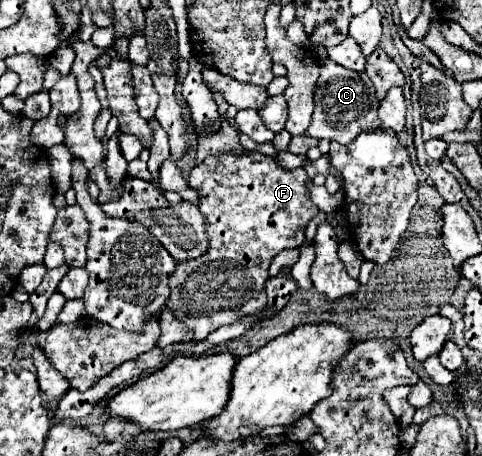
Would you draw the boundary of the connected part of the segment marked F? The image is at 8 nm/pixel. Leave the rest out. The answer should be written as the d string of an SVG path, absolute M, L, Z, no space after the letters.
M258 151L206 157L192 169L188 185L198 191L198 209L208 225L208 253L192 261L178 263L176 271L170 277L170 297L166 301L166 307L170 307L174 317L194 333L194 341L204 341L212 331L222 325L230 325L242 315L264 313L264 281L268 279L270 259L286 247L300 247L308 221L318 213L318 207L310 201L304 187L306 181L308 177L302 167L284 171L272 157L266 157Z

